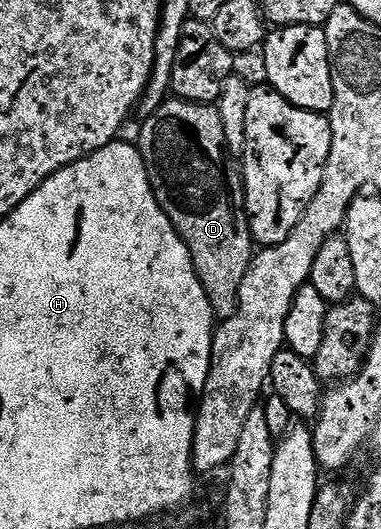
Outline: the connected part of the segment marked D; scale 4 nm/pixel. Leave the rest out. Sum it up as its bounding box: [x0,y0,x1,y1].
[137,99,253,319]

